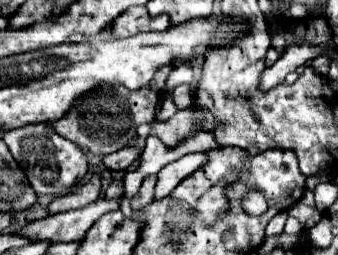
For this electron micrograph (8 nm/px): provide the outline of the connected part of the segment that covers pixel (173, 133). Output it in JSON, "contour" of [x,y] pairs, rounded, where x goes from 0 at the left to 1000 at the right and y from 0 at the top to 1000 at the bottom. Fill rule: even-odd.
{"contour":[[[574,427],[521,443],[497,475],[450,475],[405,502],[411,537],[456,533],[485,553],[491,576],[521,576],[533,545],[562,522],[586,522],[598,506],[627,506],[633,467],[615,443],[586,443]]]}

